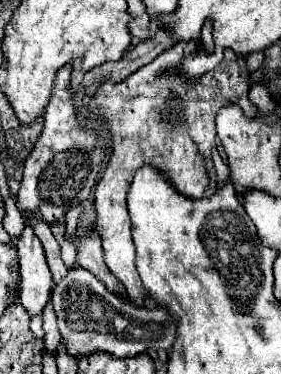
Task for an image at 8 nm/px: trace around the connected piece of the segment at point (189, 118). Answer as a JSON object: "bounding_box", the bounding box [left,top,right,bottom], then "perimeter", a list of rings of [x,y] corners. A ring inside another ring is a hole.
{"bounding_box":[89,19,259,305],"perimeter":[[[211,19],[205,21],[203,29],[201,29],[201,37],[197,41],[181,41],[177,45],[173,45],[171,49],[167,49],[165,53],[161,53],[159,57],[155,57],[149,65],[141,67],[139,71],[131,73],[127,79],[113,83],[113,81],[103,81],[97,89],[95,99],[89,103],[89,111],[99,119],[99,115],[107,121],[109,125],[109,133],[113,139],[113,157],[107,163],[107,169],[101,177],[101,181],[97,183],[95,189],[95,209],[97,209],[97,231],[103,237],[103,251],[105,251],[105,263],[111,269],[111,273],[125,285],[125,291],[131,299],[137,301],[137,305],[143,305],[143,295],[147,295],[137,269],[135,269],[135,247],[131,241],[131,223],[129,223],[129,215],[127,215],[127,191],[129,185],[133,181],[133,175],[139,167],[143,165],[153,165],[155,169],[167,173],[169,181],[187,197],[209,197],[213,195],[215,187],[217,187],[217,179],[215,179],[215,167],[211,161],[211,147],[215,143],[215,115],[221,107],[237,103],[247,117],[255,117],[259,111],[257,107],[249,101],[249,89],[251,89],[251,73],[247,69],[245,57],[237,55],[231,49],[225,49],[225,59],[213,69],[203,73],[201,77],[193,79],[187,77],[183,73],[171,71],[175,69],[183,57],[197,53],[199,49],[203,49],[205,53],[213,53],[213,41],[211,41]]]}

